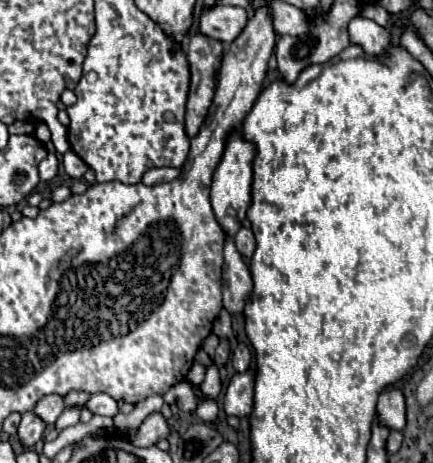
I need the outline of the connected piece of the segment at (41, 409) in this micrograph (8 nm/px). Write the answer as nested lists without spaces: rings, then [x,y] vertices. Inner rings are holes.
[[[49,394],[37,402],[35,414],[39,414],[39,418],[43,418],[45,424],[55,424],[55,420],[63,412],[63,408],[65,408],[63,398],[59,394]]]

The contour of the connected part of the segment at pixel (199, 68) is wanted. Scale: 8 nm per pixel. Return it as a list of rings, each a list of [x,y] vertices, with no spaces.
[[[205,34],[191,36],[187,48],[187,60],[191,66],[191,86],[187,96],[187,112],[185,112],[185,134],[193,138],[211,106],[215,96],[215,74],[221,66],[223,46]]]

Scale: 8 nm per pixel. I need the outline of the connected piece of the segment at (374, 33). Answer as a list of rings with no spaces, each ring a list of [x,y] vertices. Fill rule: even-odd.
[[[359,14],[355,18],[351,18],[347,30],[349,30],[351,44],[361,46],[369,56],[381,58],[381,56],[385,56],[387,48],[391,46],[391,32],[387,28],[379,26],[377,22],[363,18]]]

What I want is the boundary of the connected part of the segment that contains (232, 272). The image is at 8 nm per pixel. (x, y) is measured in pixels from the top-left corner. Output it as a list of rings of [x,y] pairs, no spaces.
[[[225,234],[225,266],[223,266],[223,306],[229,312],[243,312],[243,302],[251,296],[251,272],[235,248],[235,242]]]

